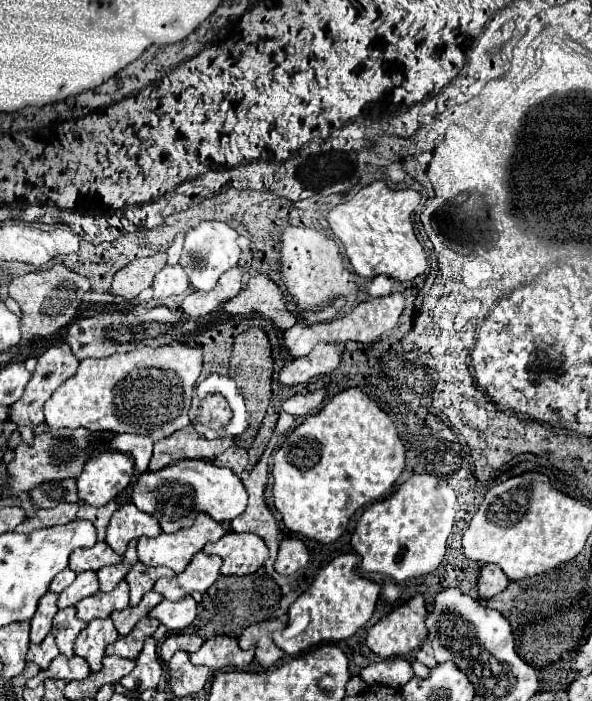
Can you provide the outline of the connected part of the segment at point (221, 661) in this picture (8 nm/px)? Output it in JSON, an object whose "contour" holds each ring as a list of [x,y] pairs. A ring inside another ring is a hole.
{"contour":[[[221,635],[211,637],[203,643],[203,647],[191,655],[193,665],[205,665],[213,671],[223,667],[247,667],[253,661],[253,649],[241,651],[237,645],[237,639]]]}

